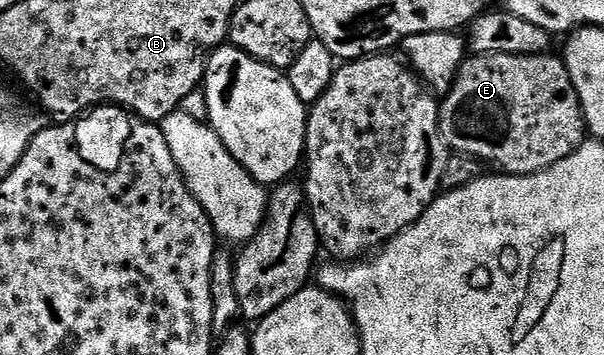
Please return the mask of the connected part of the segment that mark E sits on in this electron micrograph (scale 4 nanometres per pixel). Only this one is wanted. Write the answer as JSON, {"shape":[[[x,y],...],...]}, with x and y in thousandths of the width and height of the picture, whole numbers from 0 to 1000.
{"shape":[[[916,149],[889,152],[887,158],[815,158],[813,152],[795,152],[773,161],[758,197],[750,248],[730,279],[725,301],[728,375],[740,414],[753,434],[772,434],[776,445],[790,445],[793,456],[806,470],[834,490],[884,490],[891,479],[899,479],[927,451],[934,451],[934,439],[940,439],[954,414],[962,411],[972,363],[970,344],[964,335],[960,282],[954,270],[954,248],[940,214],[940,192],[935,172],[929,161],[917,161]]]}

